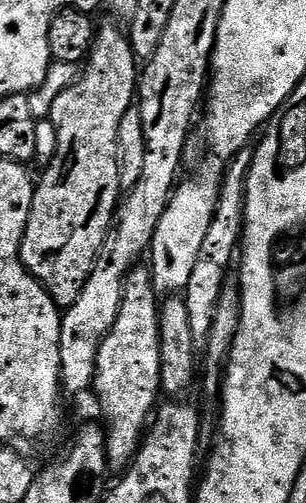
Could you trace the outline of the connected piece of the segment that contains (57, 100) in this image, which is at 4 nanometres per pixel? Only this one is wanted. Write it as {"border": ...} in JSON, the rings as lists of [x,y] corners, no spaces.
{"border":[[[107,25],[98,30],[95,34],[95,42],[91,48],[91,53],[87,56],[85,64],[82,66],[83,74],[80,75],[79,81],[72,83],[68,89],[63,89],[51,101],[51,121],[55,124],[55,158],[51,161],[51,166],[43,173],[43,178],[38,178],[35,185],[35,198],[31,204],[31,214],[27,220],[27,230],[23,236],[23,246],[19,252],[19,258],[23,261],[23,266],[27,268],[27,272],[33,274],[40,283],[47,288],[47,294],[55,300],[60,310],[66,311],[70,309],[73,303],[77,303],[77,299],[81,295],[81,291],[85,287],[85,283],[89,279],[89,275],[95,266],[97,255],[103,249],[103,244],[108,233],[113,228],[113,222],[117,217],[117,206],[121,201],[121,182],[119,179],[119,128],[121,127],[121,119],[125,119],[125,111],[133,108],[133,102],[137,97],[137,58],[131,49],[131,43],[126,32],[123,33],[113,26]]]}

